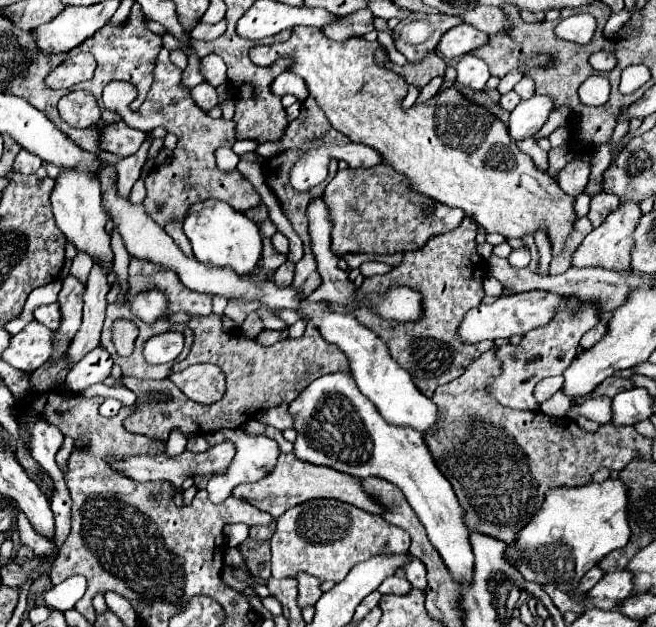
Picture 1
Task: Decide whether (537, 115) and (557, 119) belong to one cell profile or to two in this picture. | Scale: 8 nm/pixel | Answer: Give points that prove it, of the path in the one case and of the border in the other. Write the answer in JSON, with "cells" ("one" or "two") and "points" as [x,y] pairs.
{"cells":"two","points":[[533,138],[541,130],[541,127],[543,127],[543,125],[547,122],[547,119],[550,117],[550,114],[552,113],[552,110]]}

